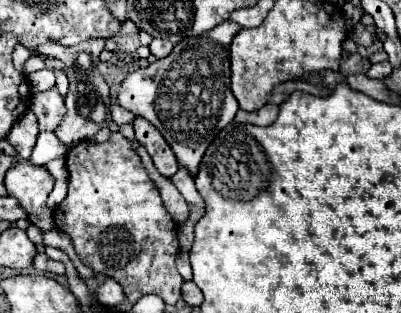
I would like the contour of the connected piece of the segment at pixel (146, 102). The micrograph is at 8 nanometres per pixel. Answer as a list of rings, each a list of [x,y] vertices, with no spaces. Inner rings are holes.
[[[224,22],[200,36],[178,42],[166,58],[160,58],[148,68],[138,68],[136,72],[128,74],[116,94],[116,102],[124,110],[146,118],[162,132],[174,150],[178,164],[186,166],[192,176],[196,176],[198,164],[208,144],[226,124],[234,120],[238,112],[236,98],[230,90],[228,56],[232,36],[238,30],[238,24]]]

